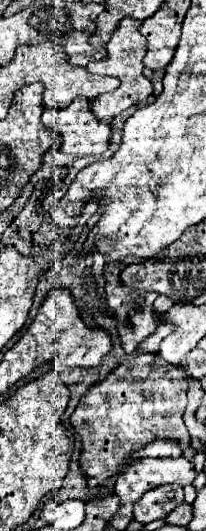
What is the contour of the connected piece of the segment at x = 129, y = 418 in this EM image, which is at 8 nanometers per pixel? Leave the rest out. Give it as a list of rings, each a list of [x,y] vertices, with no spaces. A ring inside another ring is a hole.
[[[140,352],[124,360],[104,382],[86,392],[70,422],[82,440],[80,468],[92,482],[108,484],[108,478],[120,472],[122,462],[132,452],[156,438],[176,438],[182,450],[190,444],[182,422],[182,412],[186,410],[186,384],[182,378],[184,374],[158,354]]]

